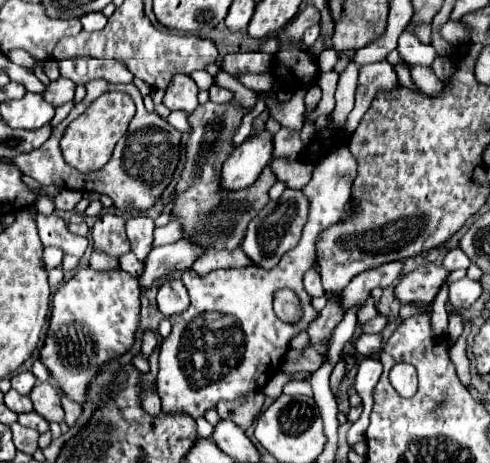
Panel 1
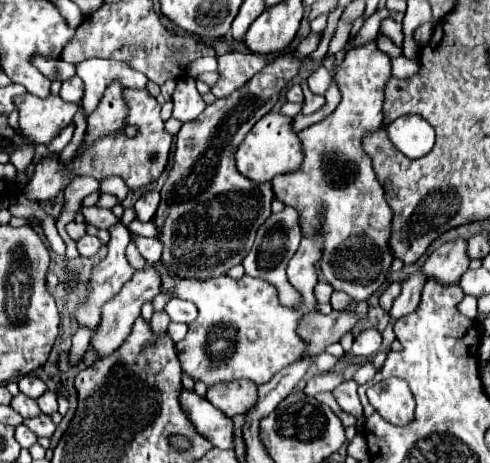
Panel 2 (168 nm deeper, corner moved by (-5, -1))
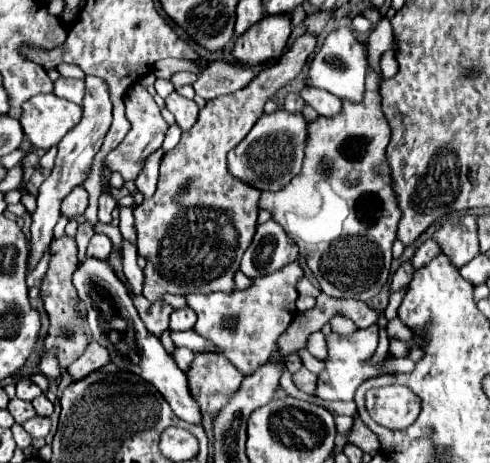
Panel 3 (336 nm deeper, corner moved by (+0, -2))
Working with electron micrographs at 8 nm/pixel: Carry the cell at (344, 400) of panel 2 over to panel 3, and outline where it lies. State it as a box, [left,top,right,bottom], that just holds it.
[315,325,381,401]

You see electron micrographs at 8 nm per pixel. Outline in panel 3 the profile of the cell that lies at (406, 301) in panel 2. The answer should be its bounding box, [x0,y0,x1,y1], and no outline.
[411,239,441,269]

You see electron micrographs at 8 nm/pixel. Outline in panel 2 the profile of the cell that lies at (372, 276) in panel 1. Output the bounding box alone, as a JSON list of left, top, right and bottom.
[298,302,368,356]

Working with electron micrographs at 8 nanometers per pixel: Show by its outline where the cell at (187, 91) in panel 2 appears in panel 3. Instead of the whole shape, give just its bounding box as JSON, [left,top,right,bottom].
[165,93,199,131]

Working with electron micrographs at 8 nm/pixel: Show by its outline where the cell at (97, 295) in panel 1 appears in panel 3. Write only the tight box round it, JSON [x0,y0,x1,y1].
[99,165,117,223]

